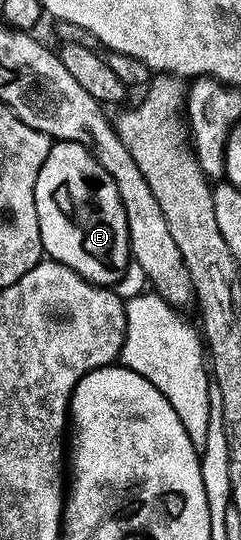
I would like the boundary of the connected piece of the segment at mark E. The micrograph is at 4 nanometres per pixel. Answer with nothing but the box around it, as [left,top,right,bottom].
[36,141,132,288]

